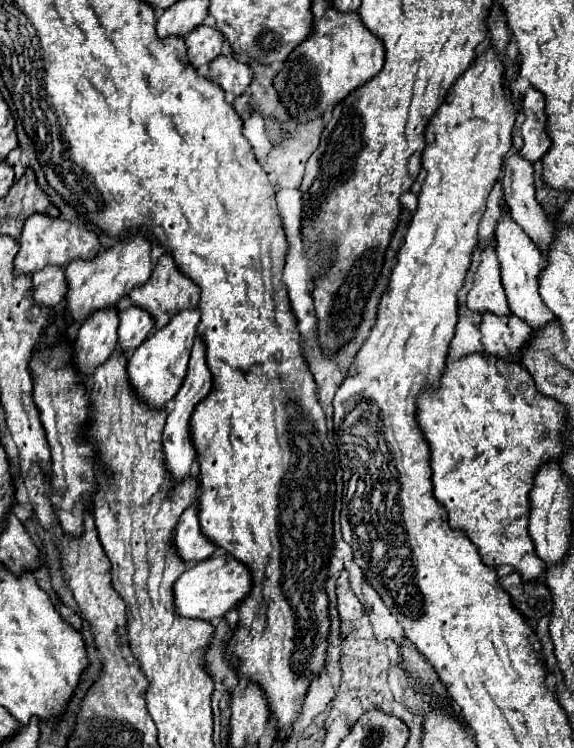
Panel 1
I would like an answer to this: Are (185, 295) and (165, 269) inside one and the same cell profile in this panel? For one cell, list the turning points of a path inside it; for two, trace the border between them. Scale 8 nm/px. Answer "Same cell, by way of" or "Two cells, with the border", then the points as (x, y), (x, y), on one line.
Same cell, by way of (185, 292), (175, 275)

